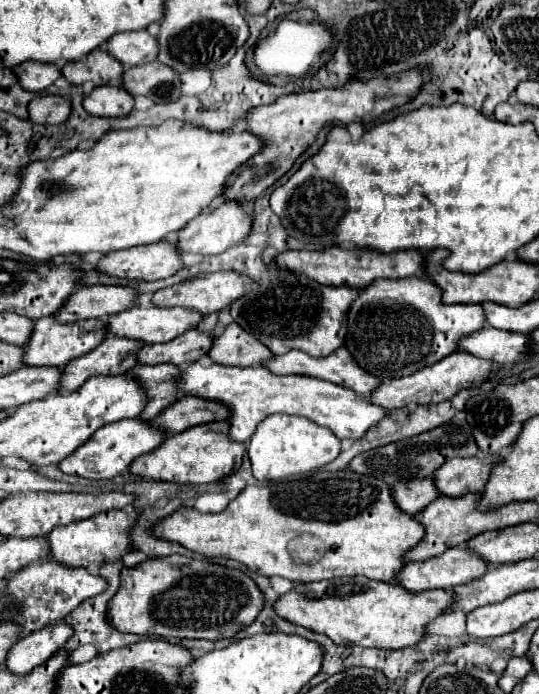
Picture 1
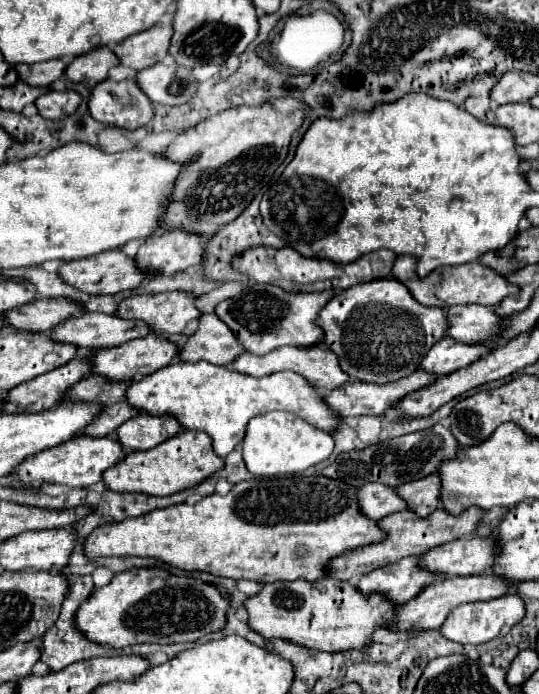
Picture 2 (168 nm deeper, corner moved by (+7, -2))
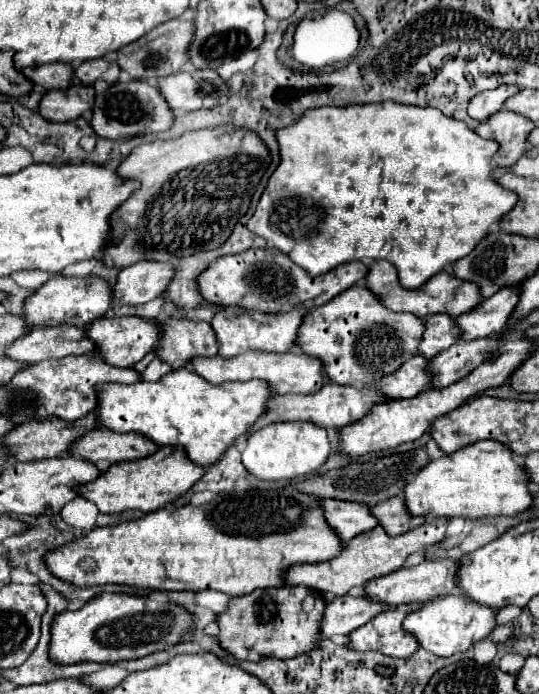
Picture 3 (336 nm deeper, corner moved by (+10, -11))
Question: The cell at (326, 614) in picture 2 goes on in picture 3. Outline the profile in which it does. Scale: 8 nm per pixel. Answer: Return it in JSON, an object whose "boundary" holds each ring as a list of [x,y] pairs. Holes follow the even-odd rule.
{"boundary":[[[269,587],[231,599],[227,609],[215,619],[219,625],[219,645],[239,661],[259,661],[265,657],[291,659],[317,647],[319,623],[323,617],[325,601],[319,591],[309,587]]]}

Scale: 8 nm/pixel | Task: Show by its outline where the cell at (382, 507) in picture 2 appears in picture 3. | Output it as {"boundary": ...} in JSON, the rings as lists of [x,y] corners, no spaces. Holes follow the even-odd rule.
{"boundary":[[[325,499],[321,501],[321,509],[325,511],[325,521],[337,535],[341,535],[341,541],[347,543],[355,535],[369,531],[377,527],[377,519],[369,513],[369,507],[363,503],[345,503],[345,501],[333,501]]]}

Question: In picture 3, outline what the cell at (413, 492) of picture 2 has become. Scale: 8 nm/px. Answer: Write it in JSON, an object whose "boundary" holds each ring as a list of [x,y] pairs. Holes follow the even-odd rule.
{"boundary":[[[393,497],[385,503],[379,503],[377,507],[369,507],[369,511],[389,535],[403,535],[425,523],[423,517],[407,515],[407,507],[401,497]]]}

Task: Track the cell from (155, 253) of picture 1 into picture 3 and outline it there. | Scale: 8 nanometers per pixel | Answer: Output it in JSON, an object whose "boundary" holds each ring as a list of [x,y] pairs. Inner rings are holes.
{"boundary":[[[51,275],[51,279],[39,287],[33,295],[25,299],[25,315],[23,321],[29,329],[37,325],[75,325],[85,327],[95,319],[107,313],[111,305],[111,287],[107,281],[99,277],[65,277],[65,275]]]}

